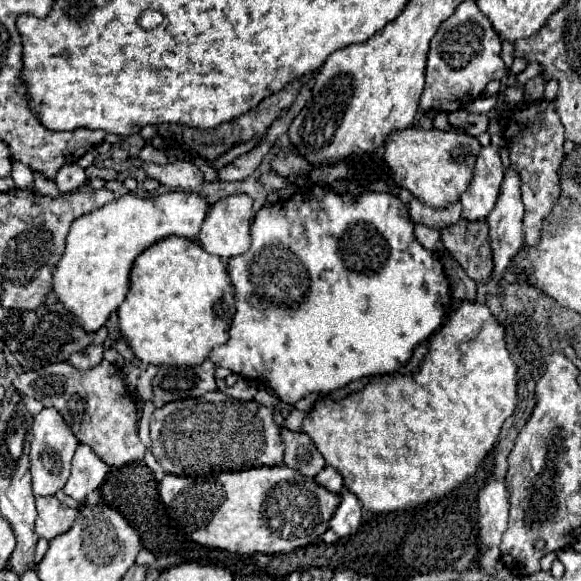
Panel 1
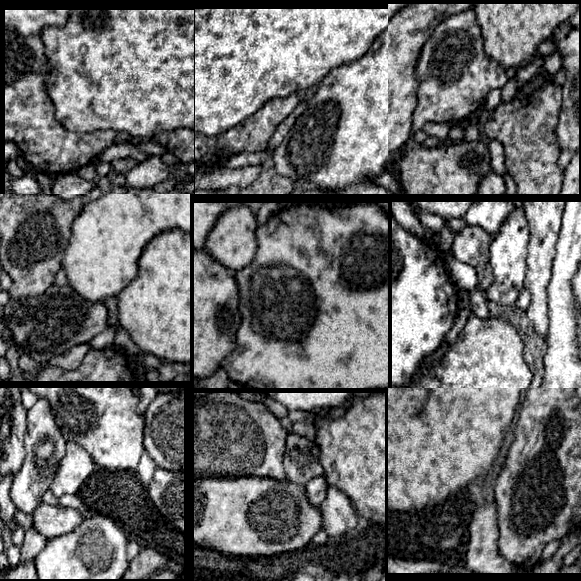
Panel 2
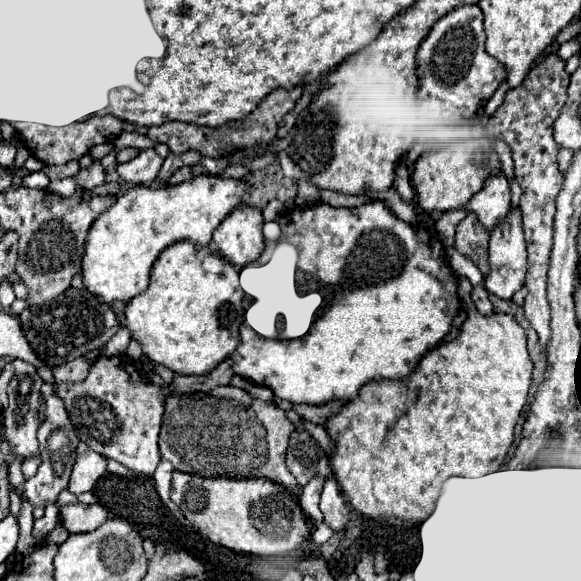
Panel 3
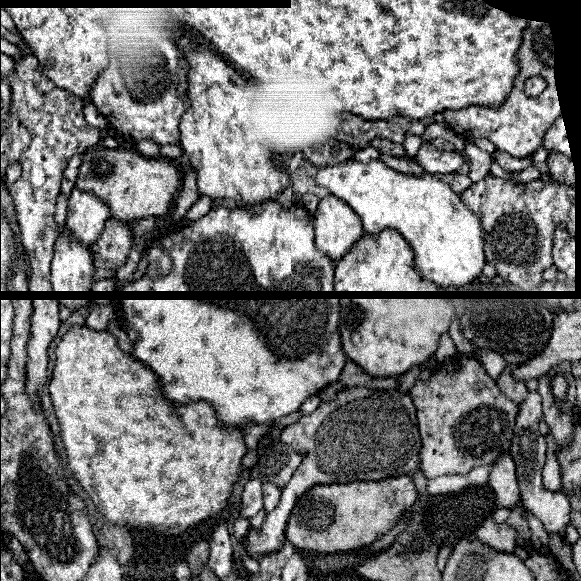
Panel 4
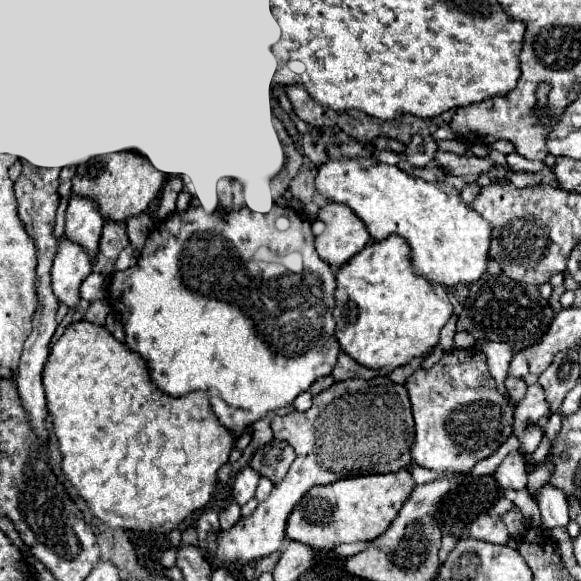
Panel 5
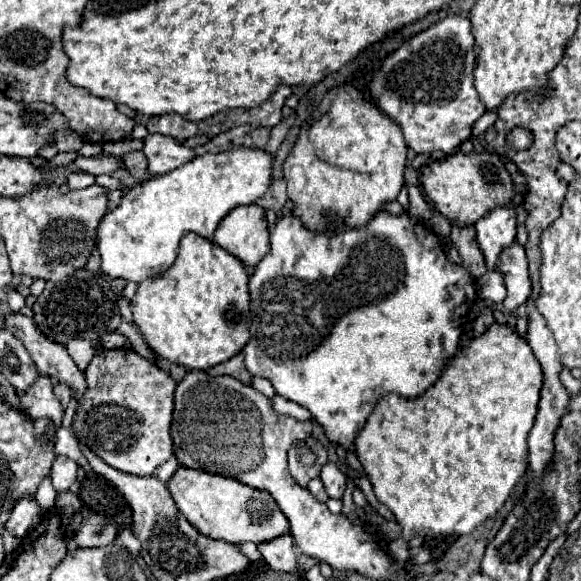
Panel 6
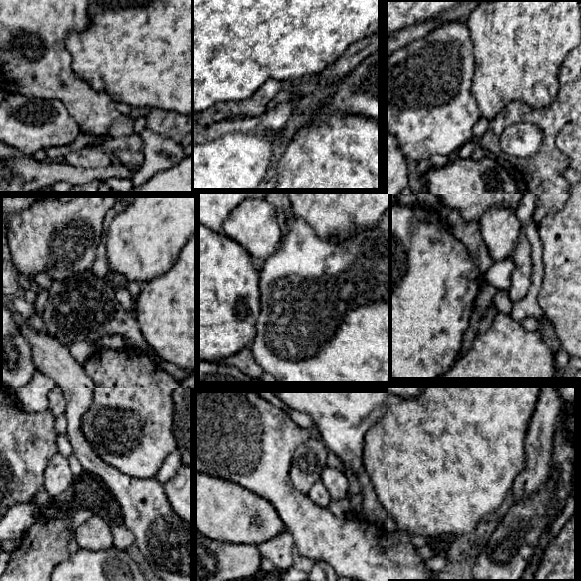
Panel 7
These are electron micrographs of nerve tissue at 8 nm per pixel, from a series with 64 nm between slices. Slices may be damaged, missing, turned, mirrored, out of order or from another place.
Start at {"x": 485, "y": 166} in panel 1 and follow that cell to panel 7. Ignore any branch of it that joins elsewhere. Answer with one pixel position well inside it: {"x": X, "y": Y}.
{"x": 501, "y": 229}

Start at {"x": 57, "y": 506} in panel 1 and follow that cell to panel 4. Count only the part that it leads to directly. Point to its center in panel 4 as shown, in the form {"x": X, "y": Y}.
{"x": 502, "y": 537}

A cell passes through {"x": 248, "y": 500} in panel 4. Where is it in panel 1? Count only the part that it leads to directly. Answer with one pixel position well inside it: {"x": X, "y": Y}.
{"x": 346, "y": 521}

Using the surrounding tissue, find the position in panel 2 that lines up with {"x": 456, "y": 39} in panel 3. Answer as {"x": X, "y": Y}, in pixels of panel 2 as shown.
{"x": 450, "y": 45}

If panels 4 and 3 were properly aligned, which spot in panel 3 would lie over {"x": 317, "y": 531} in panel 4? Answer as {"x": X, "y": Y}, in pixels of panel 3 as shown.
{"x": 267, "y": 533}

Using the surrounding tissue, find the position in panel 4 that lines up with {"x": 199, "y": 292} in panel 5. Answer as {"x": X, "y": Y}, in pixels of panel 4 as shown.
{"x": 203, "y": 304}

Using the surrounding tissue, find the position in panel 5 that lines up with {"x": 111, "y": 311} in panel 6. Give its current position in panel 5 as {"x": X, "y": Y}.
{"x": 469, "y": 311}

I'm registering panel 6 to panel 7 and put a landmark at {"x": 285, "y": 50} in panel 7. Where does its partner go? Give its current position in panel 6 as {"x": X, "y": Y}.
{"x": 295, "y": 56}

